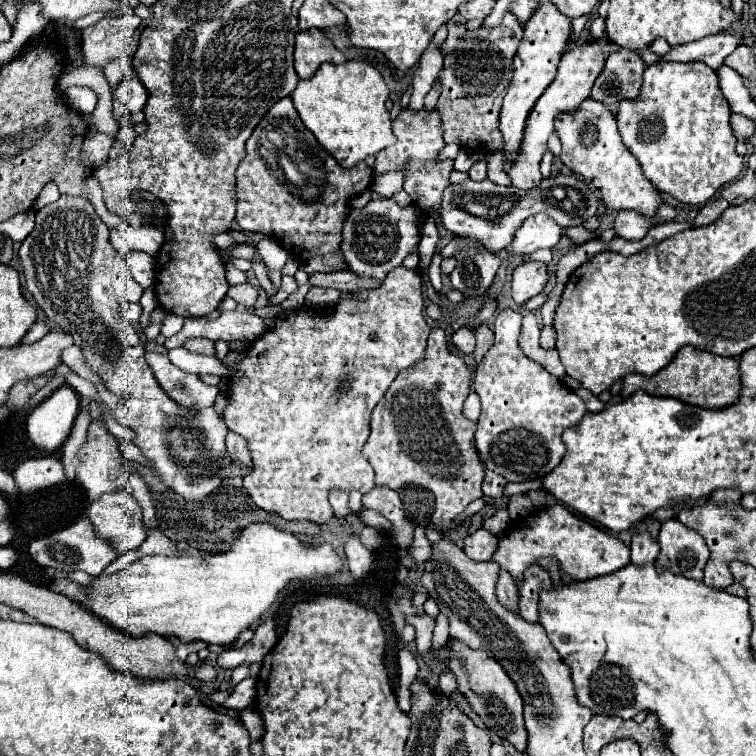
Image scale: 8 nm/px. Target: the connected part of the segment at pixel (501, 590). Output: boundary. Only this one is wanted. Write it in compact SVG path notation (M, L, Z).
M499 570L497 598L507 610L511 610L515 614L519 612L519 592L517 592L515 584L511 584L511 576L507 576L507 572L503 572L503 570Z

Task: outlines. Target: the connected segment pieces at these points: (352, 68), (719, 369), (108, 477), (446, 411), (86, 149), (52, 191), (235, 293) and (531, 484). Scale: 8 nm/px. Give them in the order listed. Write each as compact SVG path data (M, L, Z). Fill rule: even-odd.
M363 60L321 64L309 80L299 80L291 98L303 124L343 168L353 168L369 154L377 154L379 150L395 144L391 116L385 110L389 88L381 72Z
M687 346L679 350L679 356L655 376L639 376L629 374L623 380L621 396L629 398L637 390L645 390L651 396L671 396L681 402L703 406L703 408L723 408L725 404L733 404L739 394L739 362L735 358L723 358L711 354L707 350L699 350L695 346Z
M99 420L91 422L89 434L87 434L87 444L79 452L79 458L81 458L81 464L77 466L77 484L83 488L87 502L95 502L101 496L111 494L119 488L129 490L129 484L127 484L129 472L123 466L123 456L119 452L117 438L113 434L109 434Z
M433 328L427 340L425 356L419 364L399 374L393 384L389 386L383 400L375 406L371 416L371 436L363 448L363 456L375 470L375 484L387 486L391 490L399 490L407 484L423 486L435 496L435 512L431 514L431 526L435 528L449 528L455 518L459 518L465 508L481 496L481 482L483 482L483 468L479 464L477 452L471 446L475 422L467 420L461 410L463 402L469 396L469 384L471 384L471 370L463 362L461 356L453 354L447 344L447 336L443 328Z
M95 134L95 136L87 136L81 148L81 160L89 166L101 166L107 162L109 158L109 148L111 148L113 138L107 134Z
M47 182L45 184L45 188L41 190L41 194L39 194L39 198L35 200L35 204L33 204L33 210L41 210L43 206L47 206L47 204L51 204L51 202L55 202L55 200L59 200L59 188L57 188L57 184L55 182Z
M249 282L247 284L241 284L241 286L231 286L229 292L227 292L237 304L245 304L247 310L253 310L253 304L257 300L257 288L251 286Z
M535 478L535 480L527 480L519 483L507 483L505 486L505 495L512 496L517 494L527 493L531 490L538 490L542 487L542 480Z

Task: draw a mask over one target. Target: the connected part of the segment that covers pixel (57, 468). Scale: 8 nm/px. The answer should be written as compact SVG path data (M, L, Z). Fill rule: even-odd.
M41 456L17 464L13 470L13 480L23 496L31 496L65 484L67 476L59 458Z

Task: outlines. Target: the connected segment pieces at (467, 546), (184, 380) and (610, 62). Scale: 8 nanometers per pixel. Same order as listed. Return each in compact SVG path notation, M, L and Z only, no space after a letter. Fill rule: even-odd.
M479 528L475 534L469 534L463 540L463 552L475 562L489 560L491 552L495 552L495 534L487 532L485 528Z
M145 352L145 360L151 366L161 388L185 408L193 404L195 408L205 408L215 402L215 396L217 396L215 386L207 386L199 380L199 376L179 370L175 364L169 362L167 356L157 352Z
M613 50L605 62L603 72L593 84L591 98L607 106L615 106L621 98L635 96L641 88L645 62L633 50Z

